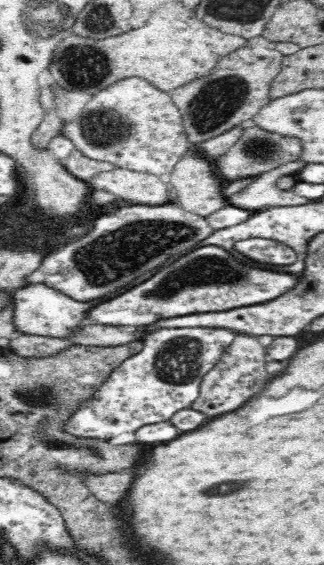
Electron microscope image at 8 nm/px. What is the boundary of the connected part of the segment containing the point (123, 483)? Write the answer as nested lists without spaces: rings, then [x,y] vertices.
[[[125,469],[111,471],[111,473],[79,471],[79,478],[87,486],[87,490],[99,501],[115,507],[125,497],[125,493],[129,491],[129,485],[133,481],[133,473],[125,471]]]

